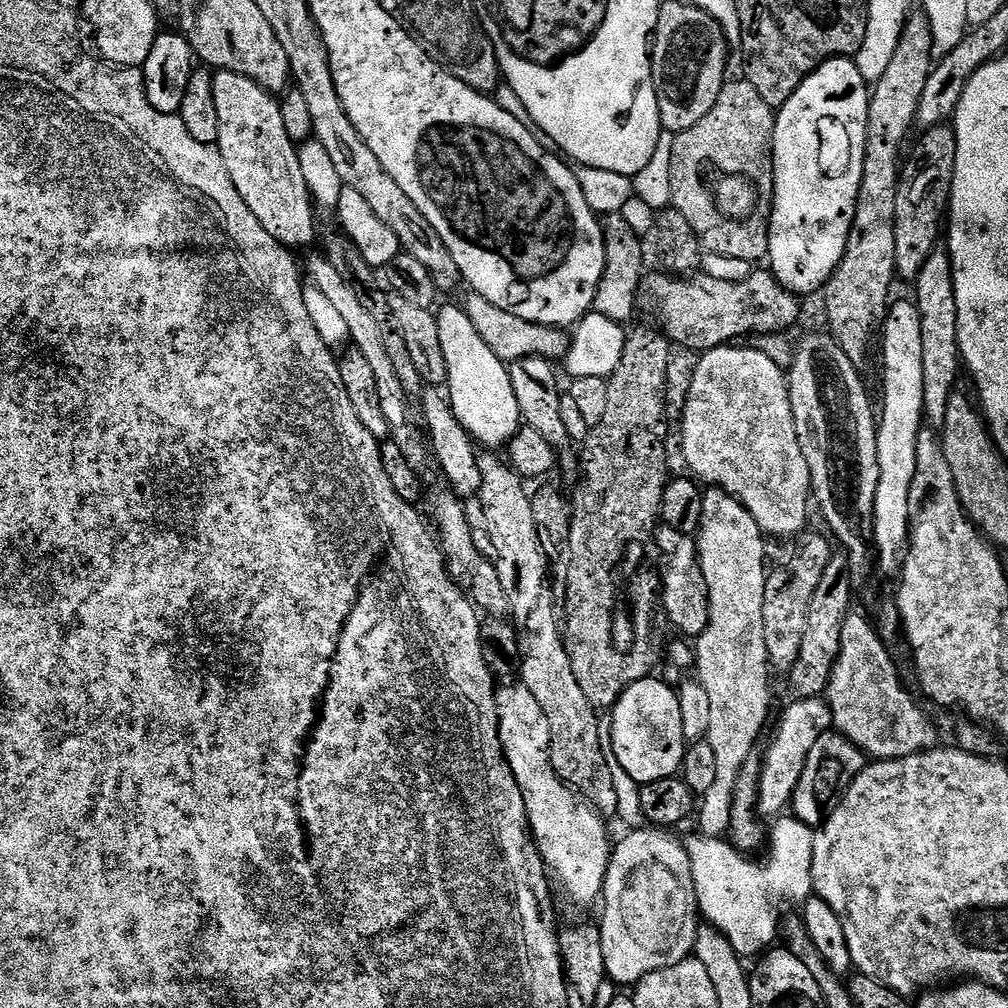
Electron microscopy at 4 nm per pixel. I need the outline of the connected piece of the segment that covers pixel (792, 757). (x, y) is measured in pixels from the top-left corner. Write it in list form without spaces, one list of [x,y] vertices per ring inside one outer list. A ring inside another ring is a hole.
[[[815,696],[805,700],[796,698],[791,702],[793,704],[785,710],[784,717],[776,724],[776,733],[773,734],[768,749],[762,752],[760,789],[756,803],[756,811],[761,817],[779,817],[791,805],[798,778],[802,778],[802,770],[814,742],[818,742],[818,738],[822,738],[822,734],[832,728],[832,711],[827,699]]]

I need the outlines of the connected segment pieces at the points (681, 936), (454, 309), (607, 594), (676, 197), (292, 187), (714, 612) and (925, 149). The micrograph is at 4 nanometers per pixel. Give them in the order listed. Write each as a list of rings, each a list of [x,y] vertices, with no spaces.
[[[632,830],[613,847],[612,861],[604,879],[602,905],[604,917],[598,920],[602,938],[602,958],[606,962],[607,979],[616,984],[639,984],[646,974],[678,966],[696,951],[698,930],[702,927],[700,907],[694,890],[694,874],[690,870],[690,858],[684,848],[684,840],[668,830]]]
[[[459,303],[442,308],[436,312],[438,342],[442,342],[442,358],[446,358],[446,391],[452,400],[454,414],[477,445],[488,450],[503,449],[522,426],[518,398],[514,398],[514,386],[510,386],[509,365],[478,338],[474,322],[470,322]]]
[[[659,327],[636,328],[627,333],[624,349],[622,350],[622,362],[612,371],[608,381],[608,398],[606,414],[598,426],[590,428],[587,438],[582,443],[578,452],[578,468],[584,477],[576,488],[576,493],[571,493],[570,507],[572,509],[572,525],[570,526],[570,566],[568,567],[568,581],[562,586],[562,592],[568,597],[564,604],[568,607],[568,624],[566,620],[566,640],[568,645],[568,657],[574,670],[574,678],[578,678],[578,686],[582,686],[582,694],[590,698],[590,702],[598,710],[608,710],[619,700],[620,695],[634,682],[649,679],[656,667],[662,664],[662,644],[660,648],[660,623],[665,623],[666,617],[662,611],[662,572],[658,567],[658,553],[656,551],[655,535],[658,531],[660,520],[660,507],[662,506],[662,494],[670,479],[668,473],[668,452],[664,449],[664,439],[668,432],[664,429],[664,415],[668,412],[668,367],[672,364],[673,345],[667,336],[660,331]]]
[[[743,78],[729,79],[714,110],[690,126],[690,130],[675,133],[673,158],[670,163],[670,182],[673,183],[671,207],[682,212],[690,222],[705,253],[742,258],[751,262],[763,261],[768,254],[768,223],[774,198],[774,166],[772,165],[772,135],[776,112],[766,106],[758,90]]]
[[[217,71],[212,77],[214,82],[214,103],[218,106],[218,142],[216,147],[222,154],[222,162],[226,162],[226,174],[230,174],[230,182],[242,194],[242,202],[250,206],[250,214],[266,226],[266,234],[270,234],[279,244],[289,250],[308,248],[318,240],[314,201],[308,192],[307,182],[299,165],[297,145],[292,143],[290,134],[286,134],[286,126],[282,122],[280,100],[268,92],[258,82],[246,78],[237,72]]]
[[[709,487],[704,493],[704,501],[702,502],[702,522],[700,523],[700,531],[696,533],[696,553],[700,556],[700,569],[702,576],[706,578],[706,586],[708,587],[708,597],[710,598],[710,622],[706,626],[706,630],[701,636],[695,637],[694,647],[696,649],[696,663],[694,665],[695,675],[698,677],[702,690],[706,690],[706,694],[710,698],[710,730],[707,739],[710,746],[714,749],[717,763],[717,774],[714,782],[710,786],[710,790],[706,790],[706,794],[702,797],[698,804],[698,816],[700,812],[700,828],[699,831],[706,836],[723,837],[729,826],[730,810],[734,802],[734,786],[738,782],[738,774],[742,770],[742,766],[746,762],[746,758],[752,756],[756,750],[756,739],[764,732],[764,726],[768,722],[768,711],[772,708],[772,688],[768,685],[768,676],[770,677],[770,665],[768,663],[768,655],[766,654],[766,634],[762,626],[762,602],[766,598],[766,582],[768,581],[768,572],[764,568],[764,543],[766,537],[760,531],[758,522],[754,522],[754,518],[750,514],[750,510],[746,510],[746,506],[738,498],[734,498],[729,492],[724,492],[720,488]]]
[[[951,123],[937,124],[921,131],[920,141],[911,145],[902,164],[900,184],[896,187],[896,225],[894,226],[894,262],[896,275],[902,281],[915,281],[926,266],[926,258],[937,251],[942,229],[952,199],[954,166],[956,165],[956,129]]]

